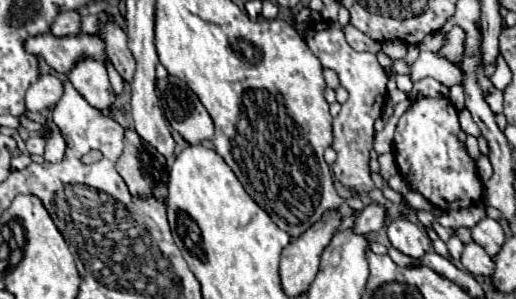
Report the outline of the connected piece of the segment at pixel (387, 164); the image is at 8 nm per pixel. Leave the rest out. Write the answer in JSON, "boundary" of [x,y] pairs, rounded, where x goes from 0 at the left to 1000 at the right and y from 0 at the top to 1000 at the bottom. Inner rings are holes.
{"boundary":[[[760,512],[733,518],[733,545],[736,545],[736,585],[740,592],[744,592],[744,579],[771,579],[767,538],[764,538],[764,518]]]}

